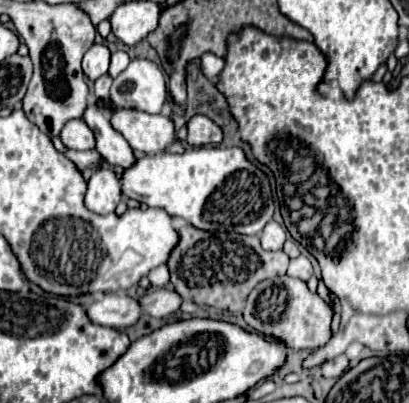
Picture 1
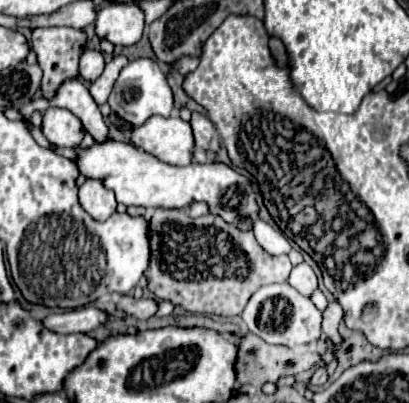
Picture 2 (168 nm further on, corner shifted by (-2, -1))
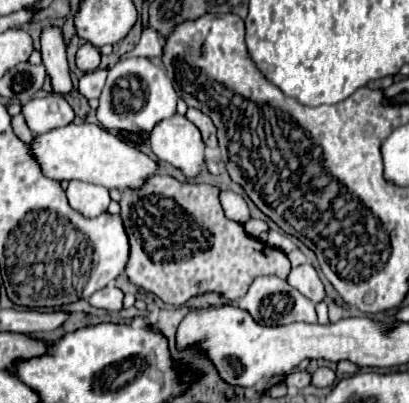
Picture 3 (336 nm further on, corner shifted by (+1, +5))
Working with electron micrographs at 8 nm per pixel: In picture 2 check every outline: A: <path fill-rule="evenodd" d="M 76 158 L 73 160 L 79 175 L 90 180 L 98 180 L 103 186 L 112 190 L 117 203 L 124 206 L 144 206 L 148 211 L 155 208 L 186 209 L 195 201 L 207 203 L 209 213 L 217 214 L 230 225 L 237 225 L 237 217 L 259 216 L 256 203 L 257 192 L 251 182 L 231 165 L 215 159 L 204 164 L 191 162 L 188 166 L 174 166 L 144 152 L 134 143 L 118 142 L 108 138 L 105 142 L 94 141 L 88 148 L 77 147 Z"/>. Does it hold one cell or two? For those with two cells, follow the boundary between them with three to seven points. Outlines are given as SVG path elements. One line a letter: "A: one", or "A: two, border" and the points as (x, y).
A: one

